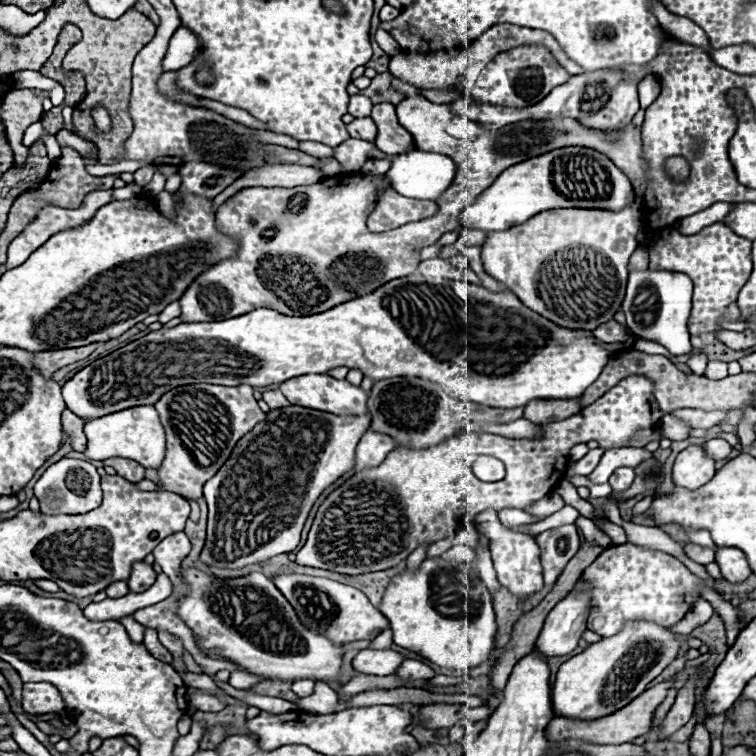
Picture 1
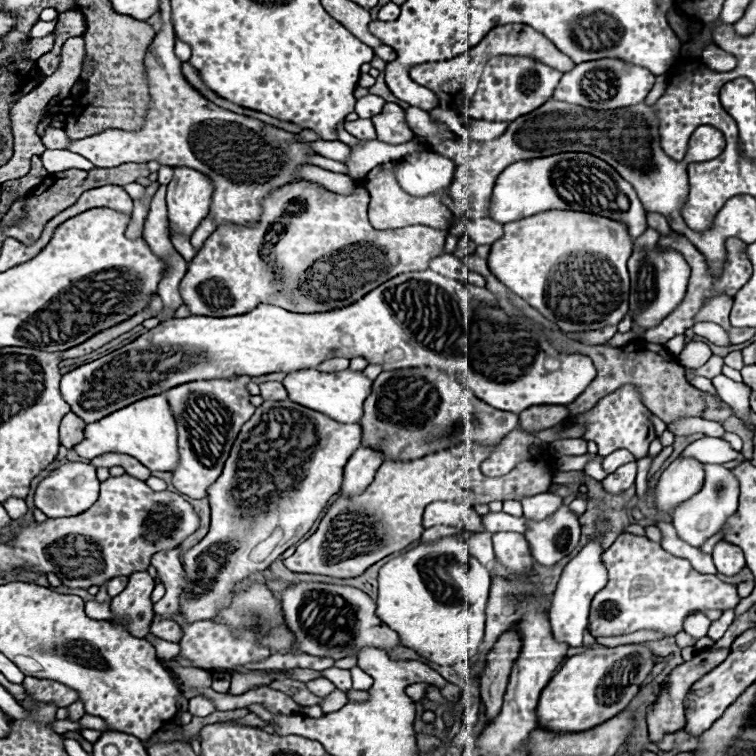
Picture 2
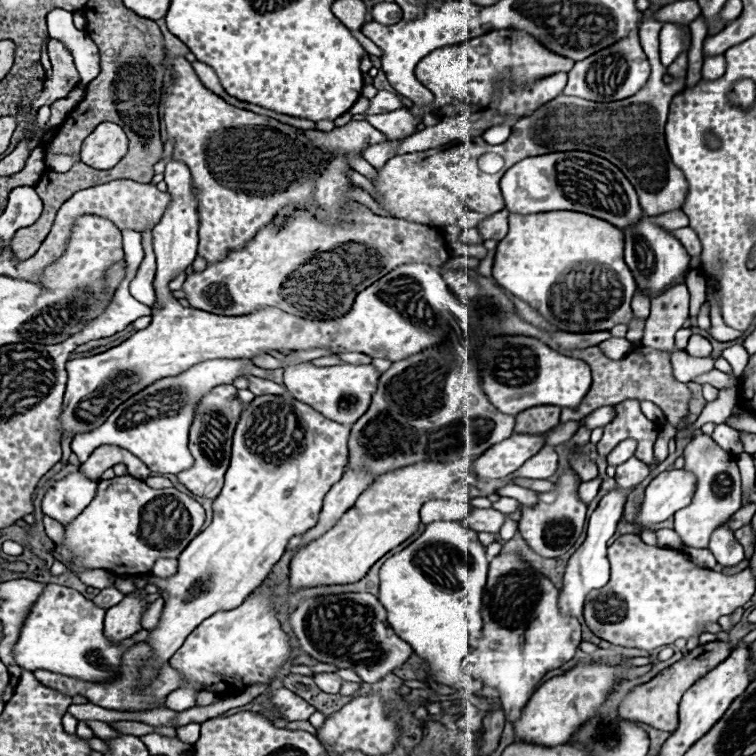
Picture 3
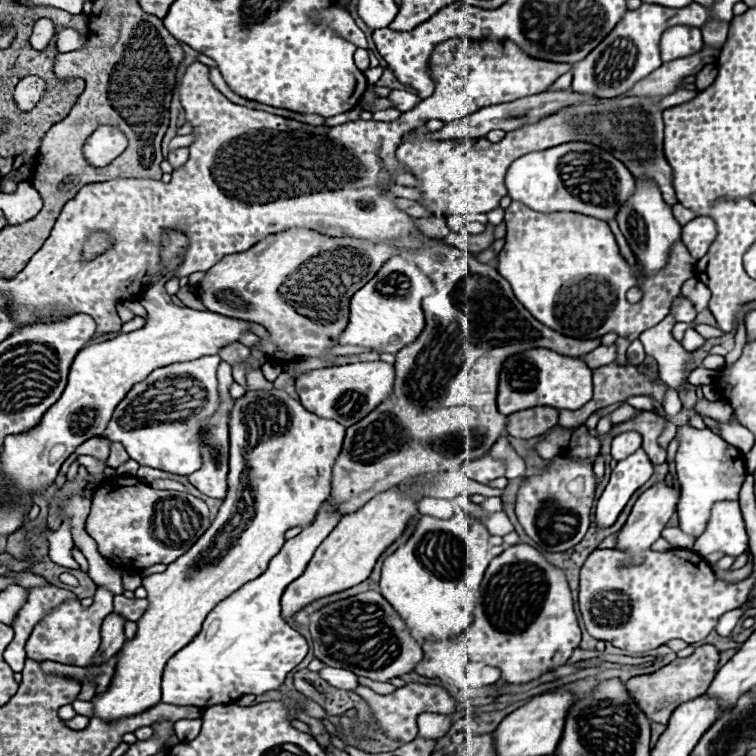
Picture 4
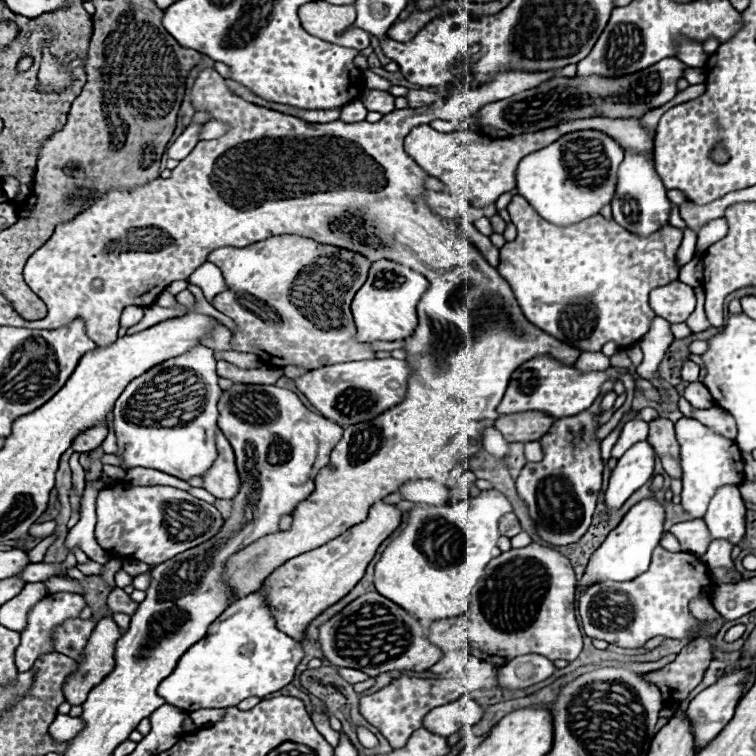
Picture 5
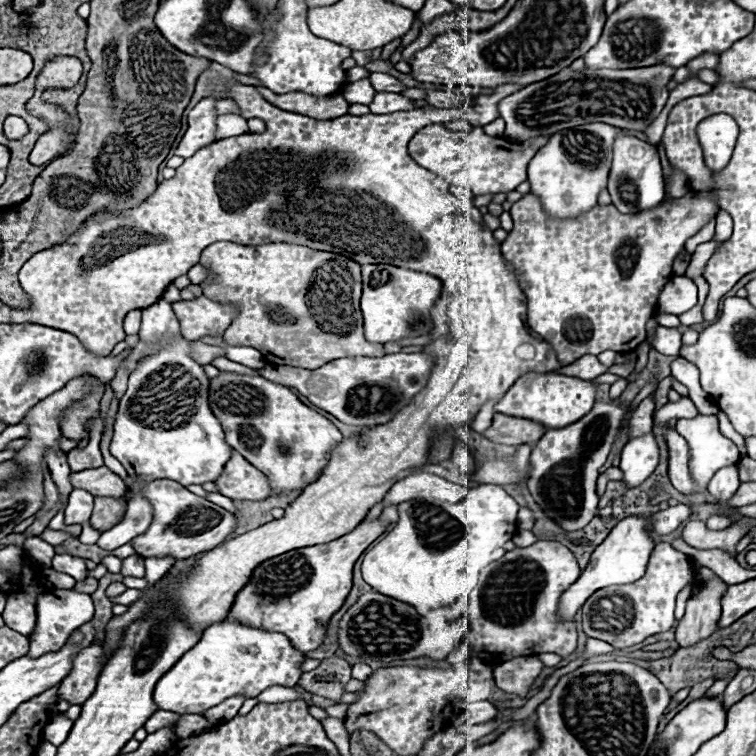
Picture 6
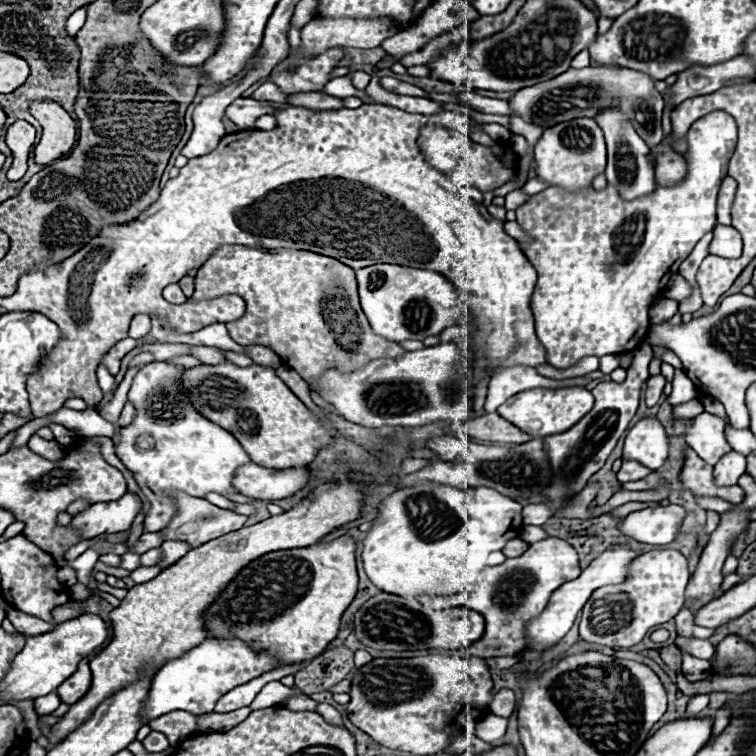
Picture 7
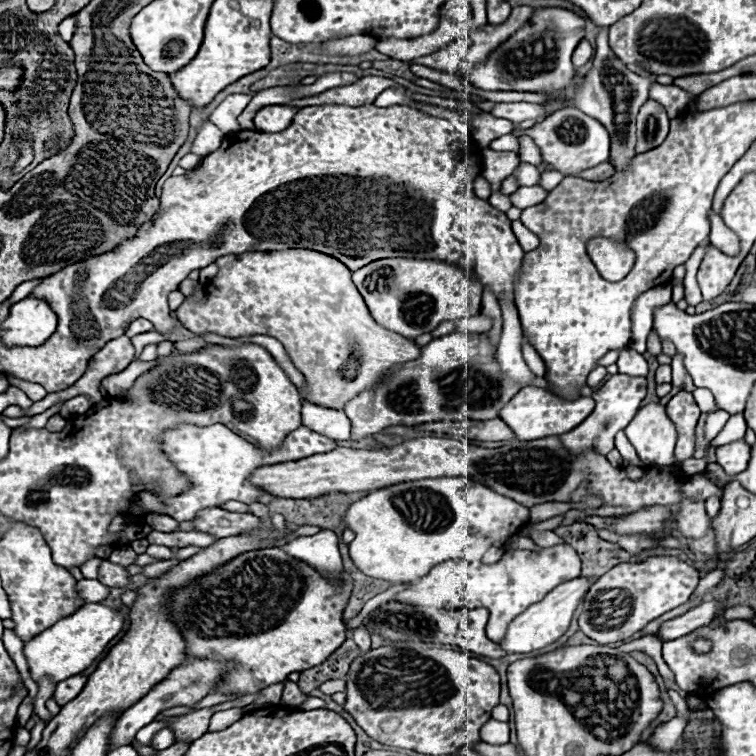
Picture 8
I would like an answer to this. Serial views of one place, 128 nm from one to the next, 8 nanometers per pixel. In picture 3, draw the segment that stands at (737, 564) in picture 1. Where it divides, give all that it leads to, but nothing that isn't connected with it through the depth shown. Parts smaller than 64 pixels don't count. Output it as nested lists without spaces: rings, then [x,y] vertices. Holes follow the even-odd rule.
[[[720,524],[720,528],[716,528],[712,532],[708,550],[716,556],[716,560],[722,566],[734,566],[740,560],[744,560],[744,548],[742,548],[742,544],[738,544],[734,530],[730,530],[728,524]]]

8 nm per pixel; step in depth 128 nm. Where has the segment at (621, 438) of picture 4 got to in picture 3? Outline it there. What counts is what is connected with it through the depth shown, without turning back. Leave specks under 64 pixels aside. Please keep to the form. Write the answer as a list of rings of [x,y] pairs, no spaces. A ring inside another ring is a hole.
[[[626,438],[626,440],[622,440],[622,442],[608,454],[608,464],[618,466],[618,464],[626,462],[630,456],[634,456],[634,452],[636,452],[636,440]]]

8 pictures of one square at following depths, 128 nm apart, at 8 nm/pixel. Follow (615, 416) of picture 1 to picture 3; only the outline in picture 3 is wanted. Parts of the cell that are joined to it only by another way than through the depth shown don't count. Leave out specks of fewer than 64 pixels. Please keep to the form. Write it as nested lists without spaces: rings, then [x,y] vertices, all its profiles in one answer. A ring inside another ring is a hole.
[[[624,400],[616,406],[616,418],[604,426],[604,436],[598,442],[598,454],[606,456],[618,442],[634,438],[638,442],[636,456],[646,464],[658,464],[654,456],[654,440],[658,436],[658,424],[648,420],[640,412],[638,400]],[[462,458],[452,464],[444,462],[418,462],[414,466],[406,466],[394,472],[388,472],[380,478],[374,480],[374,484],[362,492],[362,496],[356,500],[356,504],[342,514],[336,526],[332,526],[322,538],[310,542],[308,546],[300,548],[292,560],[292,572],[290,572],[290,590],[300,590],[300,588],[316,588],[316,586],[332,586],[332,584],[352,584],[362,580],[370,566],[380,560],[386,552],[408,540],[420,526],[420,508],[428,500],[454,500],[462,494],[462,488],[468,488],[470,496],[488,496],[502,488],[504,484],[510,484],[510,478],[504,480],[478,480],[472,470],[470,470],[472,458]]]

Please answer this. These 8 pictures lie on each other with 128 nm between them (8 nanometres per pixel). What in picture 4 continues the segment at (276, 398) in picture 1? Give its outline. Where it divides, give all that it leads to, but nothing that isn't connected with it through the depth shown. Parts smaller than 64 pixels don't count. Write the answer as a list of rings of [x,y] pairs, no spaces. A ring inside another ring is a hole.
[[[240,342],[222,346],[222,348],[218,350],[218,356],[222,356],[222,360],[226,360],[226,362],[230,362],[230,364],[248,358],[248,354],[250,354],[250,348],[244,346],[244,344],[240,344]],[[250,370],[246,374],[246,380],[248,380],[248,390],[270,390],[274,388],[272,382],[268,382],[260,370]]]

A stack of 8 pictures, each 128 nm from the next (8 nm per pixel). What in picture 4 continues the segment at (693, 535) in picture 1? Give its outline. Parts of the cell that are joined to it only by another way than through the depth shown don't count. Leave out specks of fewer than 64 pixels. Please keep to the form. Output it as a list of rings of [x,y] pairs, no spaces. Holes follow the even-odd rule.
[[[678,426],[676,428],[678,438],[678,452],[676,452],[676,472],[678,482],[682,486],[680,502],[678,502],[678,516],[680,516],[680,528],[688,534],[700,536],[706,528],[710,508],[720,500],[738,500],[740,486],[746,476],[746,464],[744,454],[724,442],[718,434],[714,434],[710,428],[698,430],[694,426]]]

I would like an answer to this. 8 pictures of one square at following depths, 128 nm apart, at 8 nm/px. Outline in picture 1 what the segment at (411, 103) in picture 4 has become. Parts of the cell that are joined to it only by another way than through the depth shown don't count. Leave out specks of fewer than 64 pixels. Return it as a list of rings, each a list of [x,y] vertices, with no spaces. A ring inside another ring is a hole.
[[[356,94],[356,96],[350,96],[350,104],[348,104],[348,114],[352,114],[354,118],[358,116],[370,116],[372,112],[372,100],[368,96],[362,96],[362,94]]]

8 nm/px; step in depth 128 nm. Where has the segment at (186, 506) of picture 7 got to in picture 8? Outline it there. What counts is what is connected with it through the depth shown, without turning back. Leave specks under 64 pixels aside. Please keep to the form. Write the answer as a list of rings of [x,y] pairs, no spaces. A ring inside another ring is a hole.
[[[206,508],[198,514],[198,518],[194,518],[196,530],[208,532],[216,538],[226,538],[226,536],[258,530],[260,522],[262,520],[254,514],[236,514],[222,508]]]

